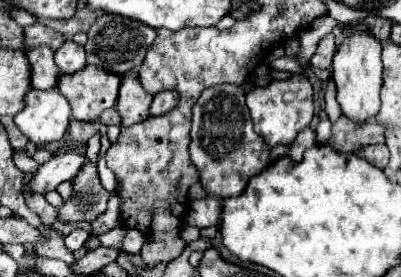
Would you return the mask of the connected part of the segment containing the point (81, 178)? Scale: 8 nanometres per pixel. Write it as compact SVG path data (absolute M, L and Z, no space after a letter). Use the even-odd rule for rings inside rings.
M86 162L72 178L74 194L58 208L58 220L78 224L92 222L106 212L110 192L104 190L98 178L98 162Z

